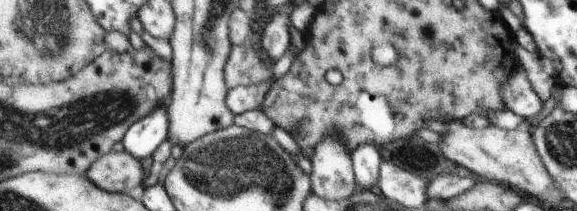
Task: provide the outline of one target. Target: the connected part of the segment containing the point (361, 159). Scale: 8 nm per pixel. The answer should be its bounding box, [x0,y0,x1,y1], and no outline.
[350,143,381,191]

